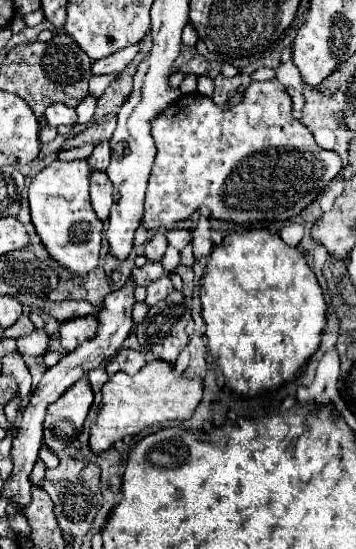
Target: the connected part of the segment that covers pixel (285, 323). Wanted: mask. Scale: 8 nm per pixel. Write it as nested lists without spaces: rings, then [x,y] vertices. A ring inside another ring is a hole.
[[[260,228],[260,230],[234,230],[230,232],[222,244],[214,246],[214,250],[208,254],[208,264],[204,268],[204,278],[202,278],[202,318],[206,322],[206,340],[208,340],[208,350],[214,358],[214,362],[222,368],[224,380],[226,384],[236,392],[236,394],[248,394],[248,396],[256,396],[264,390],[274,390],[278,386],[282,386],[284,382],[290,382],[296,378],[296,372],[300,370],[300,366],[318,350],[320,346],[320,334],[322,328],[326,326],[326,302],[324,302],[324,292],[318,284],[316,274],[312,272],[312,268],[308,266],[304,254],[300,248],[286,244],[280,236],[274,236],[270,230]]]

